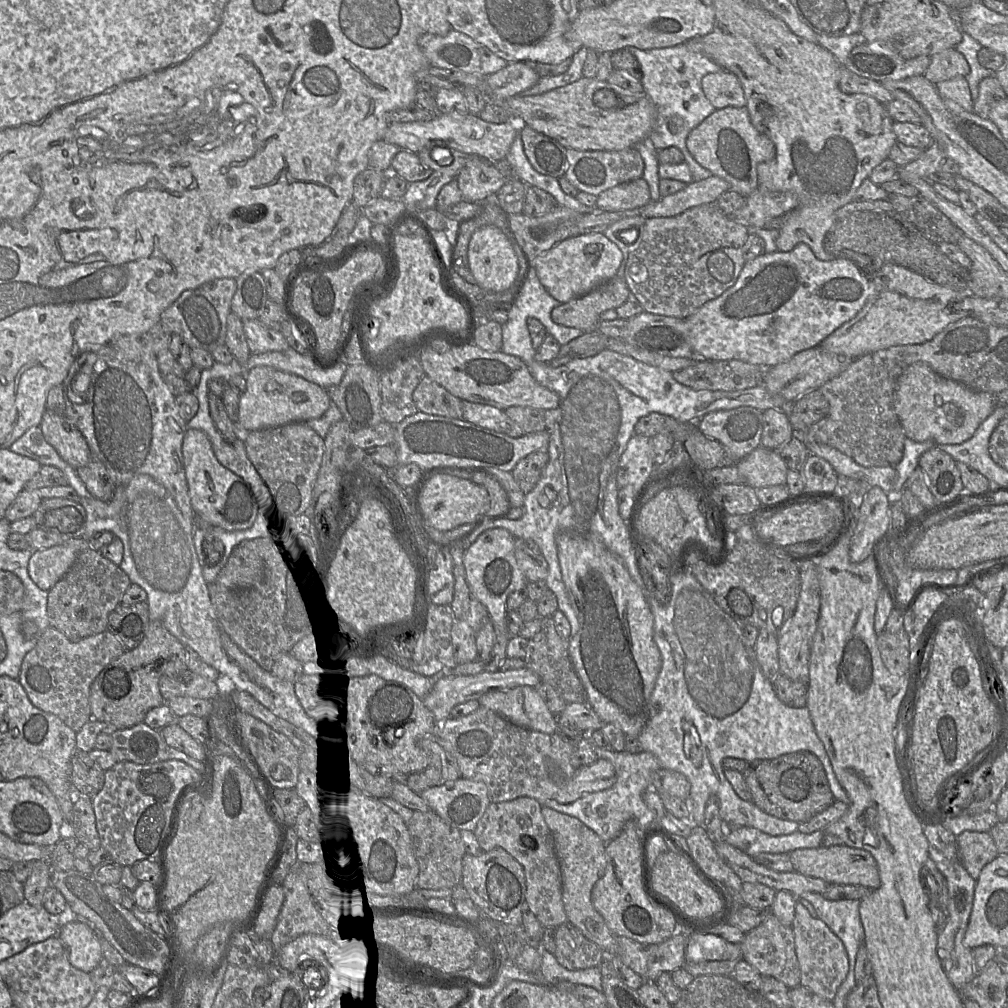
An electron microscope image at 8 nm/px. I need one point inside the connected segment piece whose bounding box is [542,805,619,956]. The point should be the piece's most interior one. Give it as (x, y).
(581, 853)

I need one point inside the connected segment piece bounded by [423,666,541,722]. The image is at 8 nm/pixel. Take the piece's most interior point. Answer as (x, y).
(448, 691)

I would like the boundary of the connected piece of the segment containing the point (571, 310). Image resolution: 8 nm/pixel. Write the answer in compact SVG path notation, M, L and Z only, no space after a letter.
M615 276L590 293L555 307L551 318L558 325L593 332L598 330L601 313L623 305L629 294L625 279Z

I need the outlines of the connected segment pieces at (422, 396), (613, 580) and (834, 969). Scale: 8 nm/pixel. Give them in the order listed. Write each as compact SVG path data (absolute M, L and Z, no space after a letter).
M425 375L413 392L418 411L453 419L462 419L462 400Z
M560 532L556 536L557 554L561 567L562 579L579 623L579 629L576 635L569 638L569 657L574 670L580 678L588 696L588 702L605 722L618 726L626 735L639 736L650 717L650 697L661 669L661 655L657 645L653 640L654 617L644 597L640 587L630 576L624 562L616 554L608 550L599 540L588 539L582 536L571 535Z
M799 901L795 906L792 929L801 974L800 986L833 1002L849 970L848 955L842 941L822 920L813 918L808 909Z

